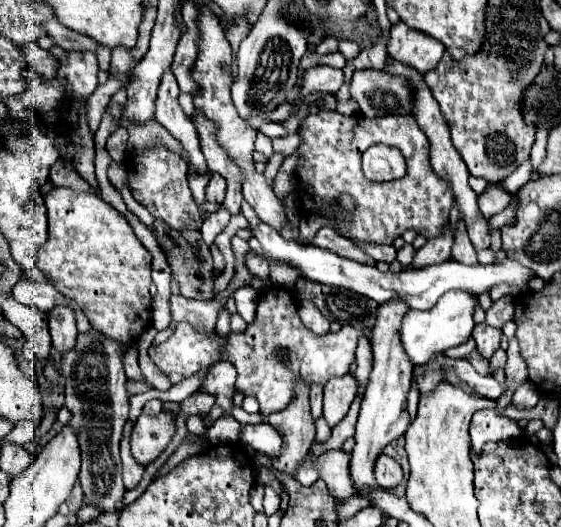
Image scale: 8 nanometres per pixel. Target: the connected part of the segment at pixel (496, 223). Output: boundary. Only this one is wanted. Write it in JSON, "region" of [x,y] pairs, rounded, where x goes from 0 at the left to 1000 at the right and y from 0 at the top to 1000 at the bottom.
{"region":[[[914,368],[911,372],[911,387],[897,398],[897,402],[889,402],[882,414],[875,414],[872,417],[872,429],[875,429],[875,436],[879,433],[893,433],[893,429],[900,429],[900,425],[914,425],[918,421],[918,391],[925,391],[925,372],[922,368]]]}

